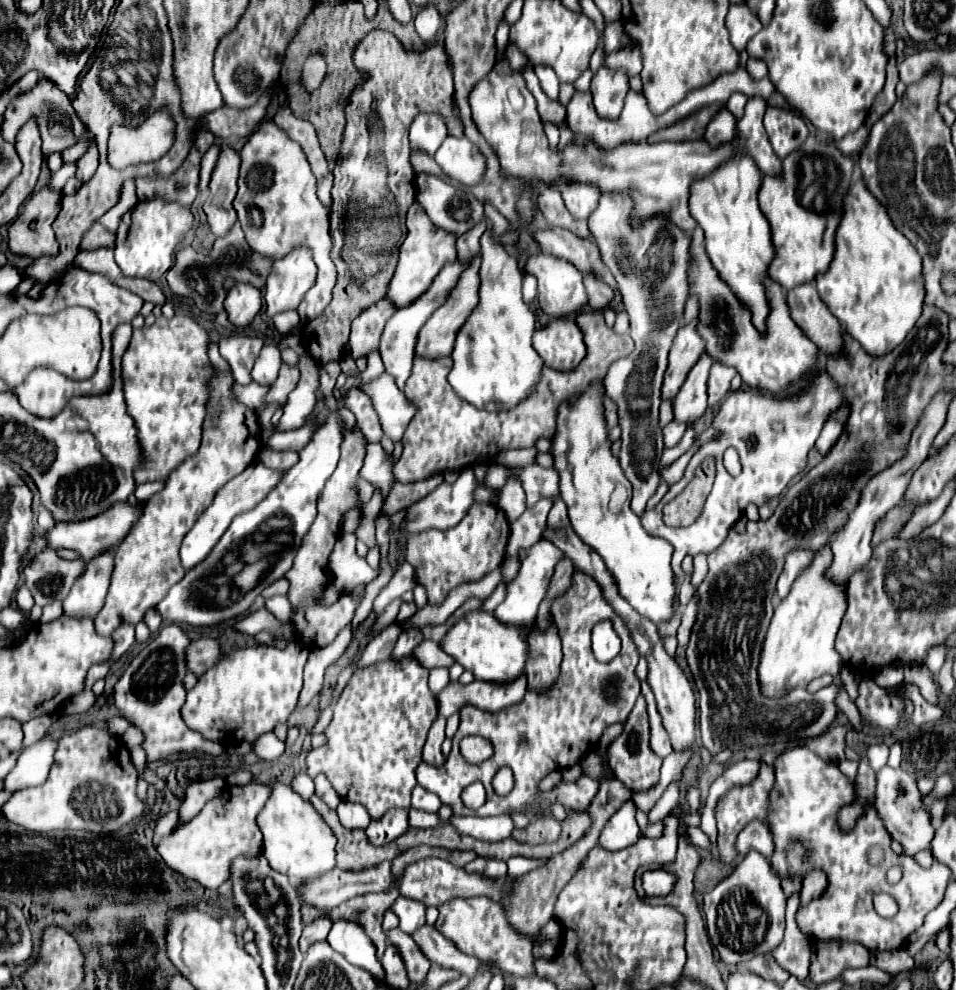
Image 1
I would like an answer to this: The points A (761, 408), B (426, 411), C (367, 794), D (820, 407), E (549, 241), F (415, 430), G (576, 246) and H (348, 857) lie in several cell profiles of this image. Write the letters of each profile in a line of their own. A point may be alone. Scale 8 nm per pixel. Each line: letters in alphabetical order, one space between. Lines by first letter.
A D
B F
C
E G
H

